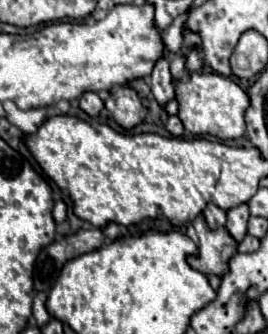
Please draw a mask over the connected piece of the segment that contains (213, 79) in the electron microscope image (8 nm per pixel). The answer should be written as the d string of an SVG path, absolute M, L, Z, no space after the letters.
M193 71L185 81L173 79L175 99L179 103L179 119L193 135L213 135L217 139L237 139L245 135L245 111L249 107L247 93L225 75Z

